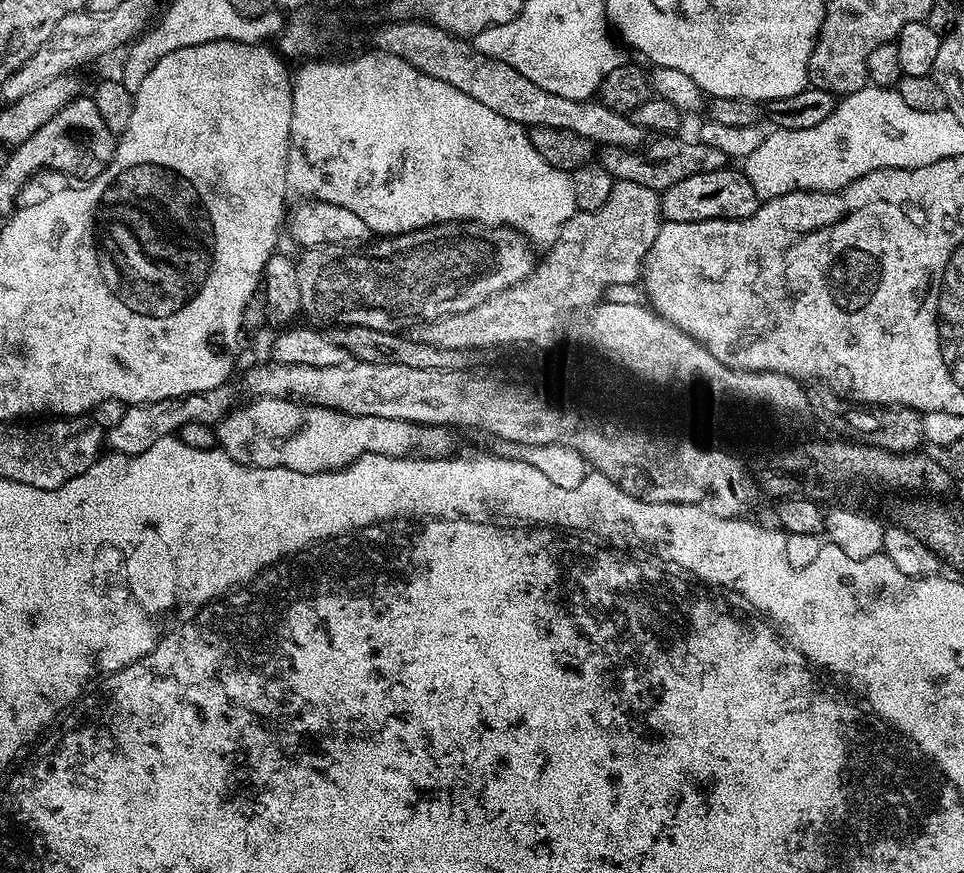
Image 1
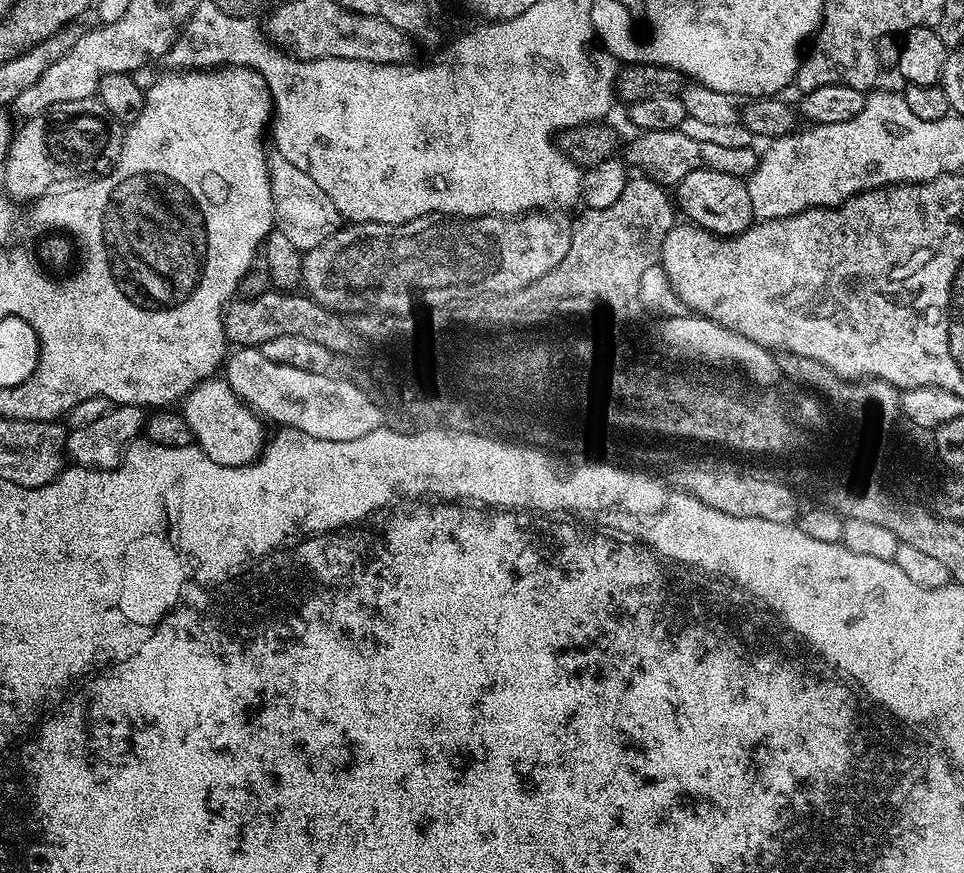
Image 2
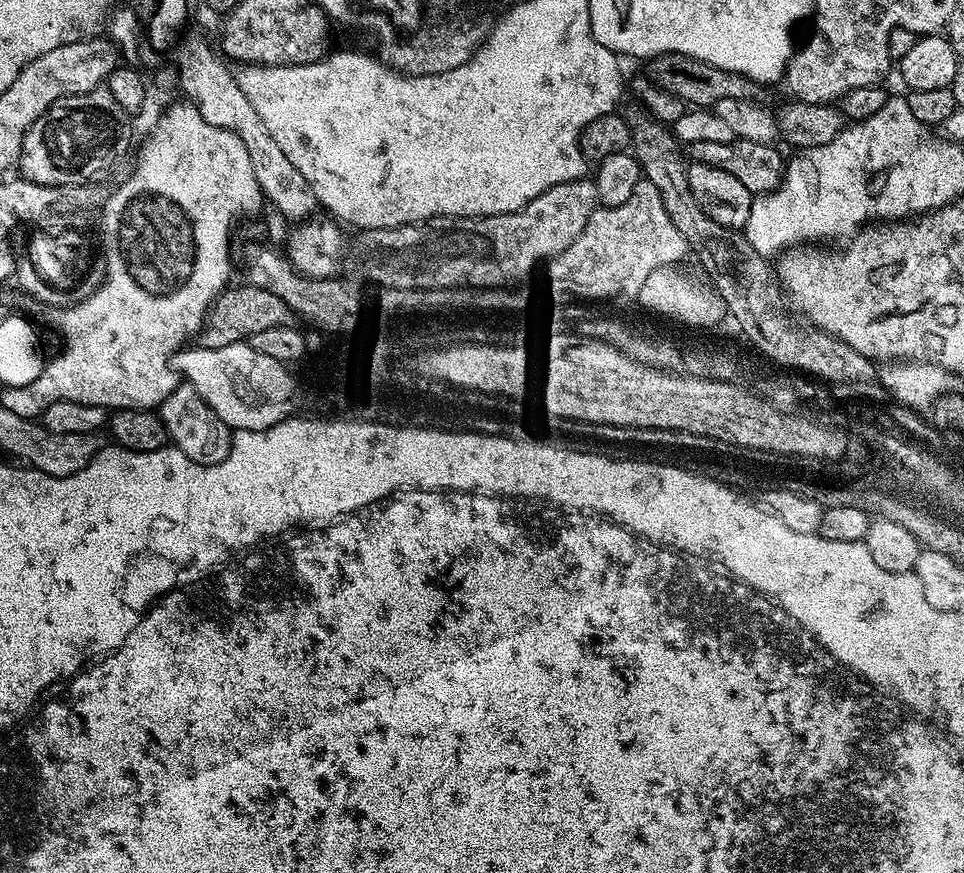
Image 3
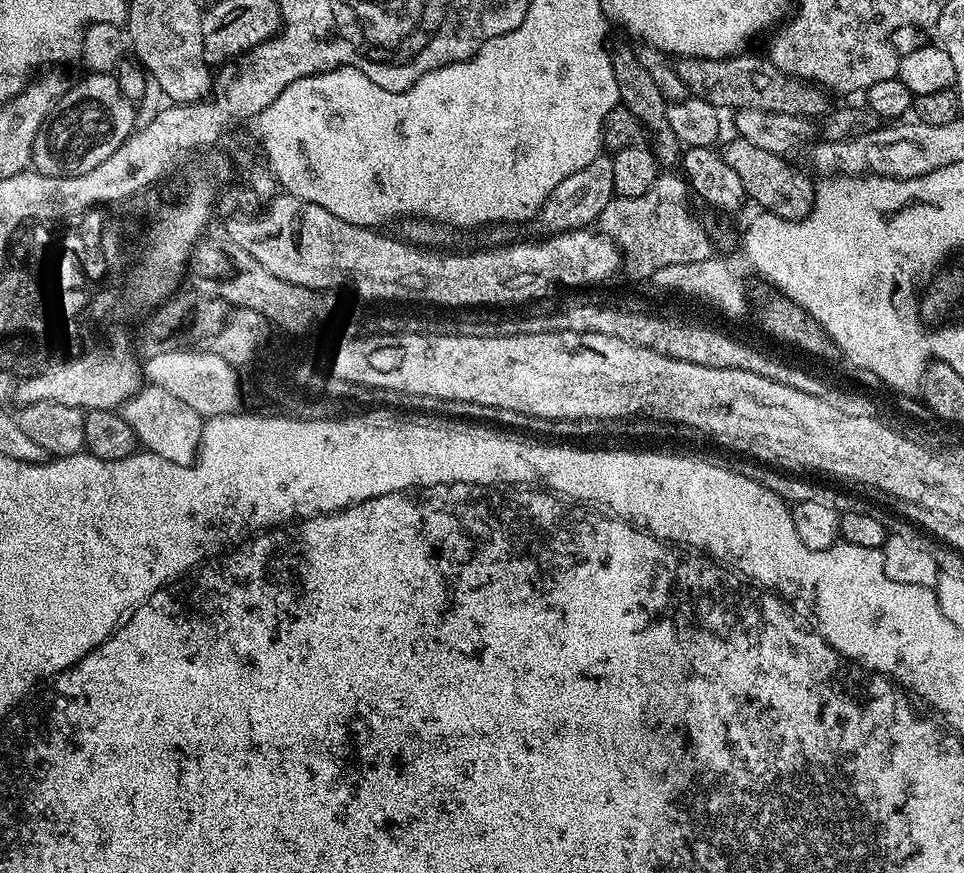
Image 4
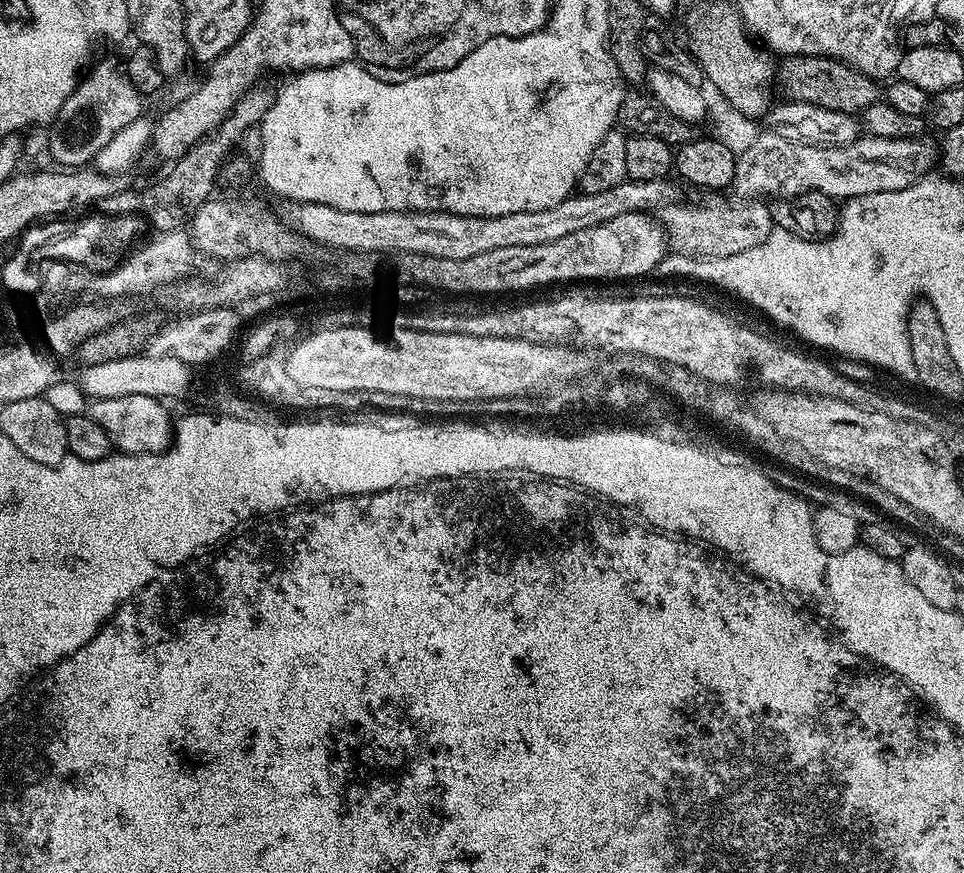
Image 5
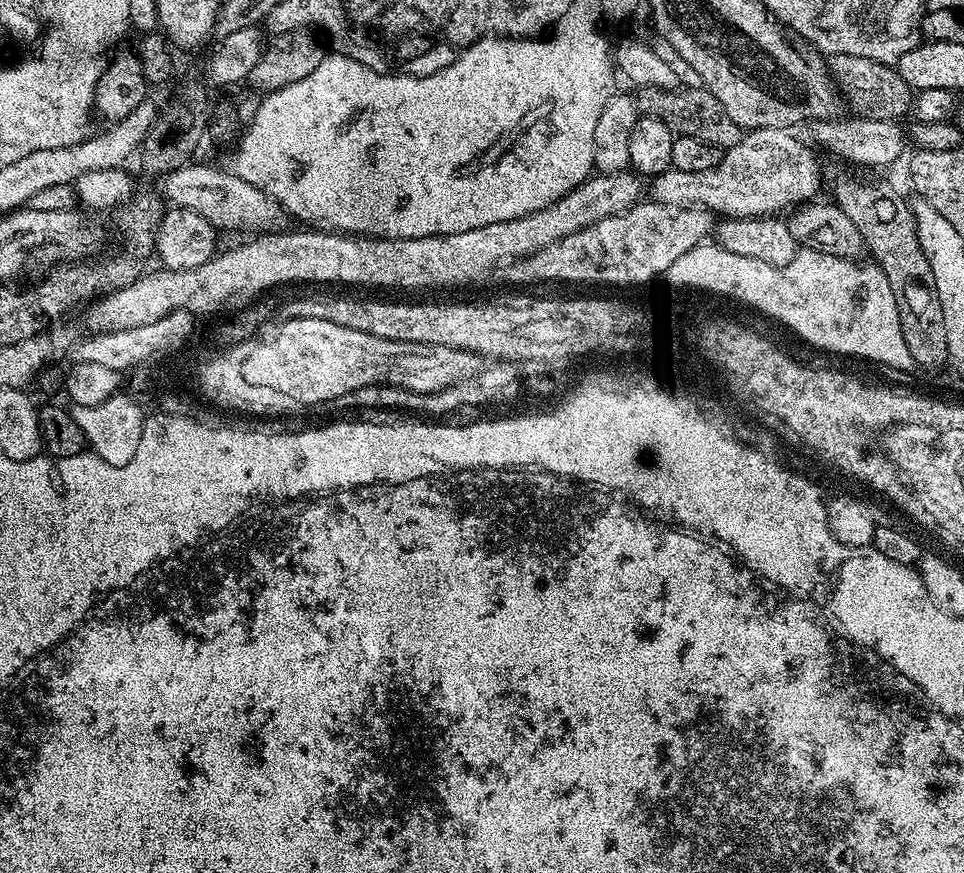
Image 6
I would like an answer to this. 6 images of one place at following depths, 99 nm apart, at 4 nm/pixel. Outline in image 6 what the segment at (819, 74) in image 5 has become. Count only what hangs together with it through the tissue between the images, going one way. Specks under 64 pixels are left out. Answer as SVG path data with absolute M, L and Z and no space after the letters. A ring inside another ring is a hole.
M838 54L837 56L827 57L826 63L828 65L829 72L832 73L832 83L836 85L840 90L841 97L846 101L847 107L848 104L850 107L856 111L855 115L857 117L863 118L865 120L895 120L897 122L903 121L903 116L906 117L912 111L912 98L914 95L914 89L911 88L906 81L902 78L902 74L896 71L895 67L891 64L883 64L882 62L874 62L874 58L858 58L854 54Z

